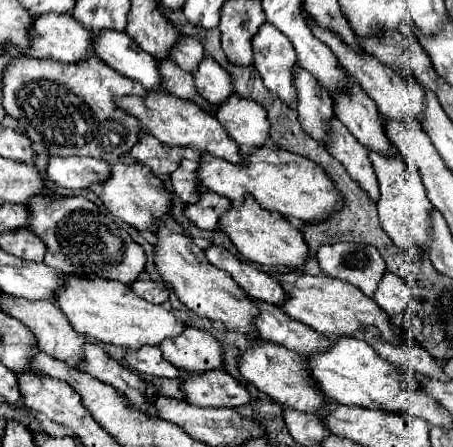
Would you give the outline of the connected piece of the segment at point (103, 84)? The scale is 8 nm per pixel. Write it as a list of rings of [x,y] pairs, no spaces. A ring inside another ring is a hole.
[[[19,56],[13,58],[3,74],[3,108],[9,116],[13,116],[19,124],[25,126],[25,134],[31,138],[33,146],[41,156],[91,156],[101,158],[107,162],[115,162],[115,158],[129,154],[131,146],[139,140],[141,122],[133,116],[129,116],[125,110],[121,110],[113,98],[117,96],[147,96],[147,90],[139,86],[139,82],[133,82],[129,78],[123,78],[123,74],[111,70],[107,64],[103,64],[99,58],[91,58],[81,64],[63,64],[55,60],[45,58],[31,58],[31,56]]]

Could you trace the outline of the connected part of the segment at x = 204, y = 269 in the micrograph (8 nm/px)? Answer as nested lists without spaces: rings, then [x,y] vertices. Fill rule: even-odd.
[[[161,226],[157,238],[159,238],[159,248],[155,248],[157,270],[187,308],[191,308],[195,314],[203,318],[221,322],[225,330],[239,332],[245,338],[247,334],[255,334],[255,318],[259,316],[257,304],[247,296],[243,288],[239,288],[239,284],[225,270],[213,266],[205,258],[205,252],[199,246],[195,246],[187,234],[177,234]]]

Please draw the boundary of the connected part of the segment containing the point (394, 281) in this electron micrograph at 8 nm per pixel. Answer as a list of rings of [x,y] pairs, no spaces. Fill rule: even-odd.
[[[385,272],[377,292],[373,294],[373,300],[391,316],[399,316],[405,312],[409,300],[411,300],[411,292],[409,286],[393,272]]]

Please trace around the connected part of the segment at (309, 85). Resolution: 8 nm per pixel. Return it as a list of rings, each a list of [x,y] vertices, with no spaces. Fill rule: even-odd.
[[[303,68],[295,70],[295,90],[297,90],[297,112],[299,122],[305,132],[317,140],[327,138],[329,118],[333,118],[333,100],[323,92],[323,86],[315,82],[315,76]]]

